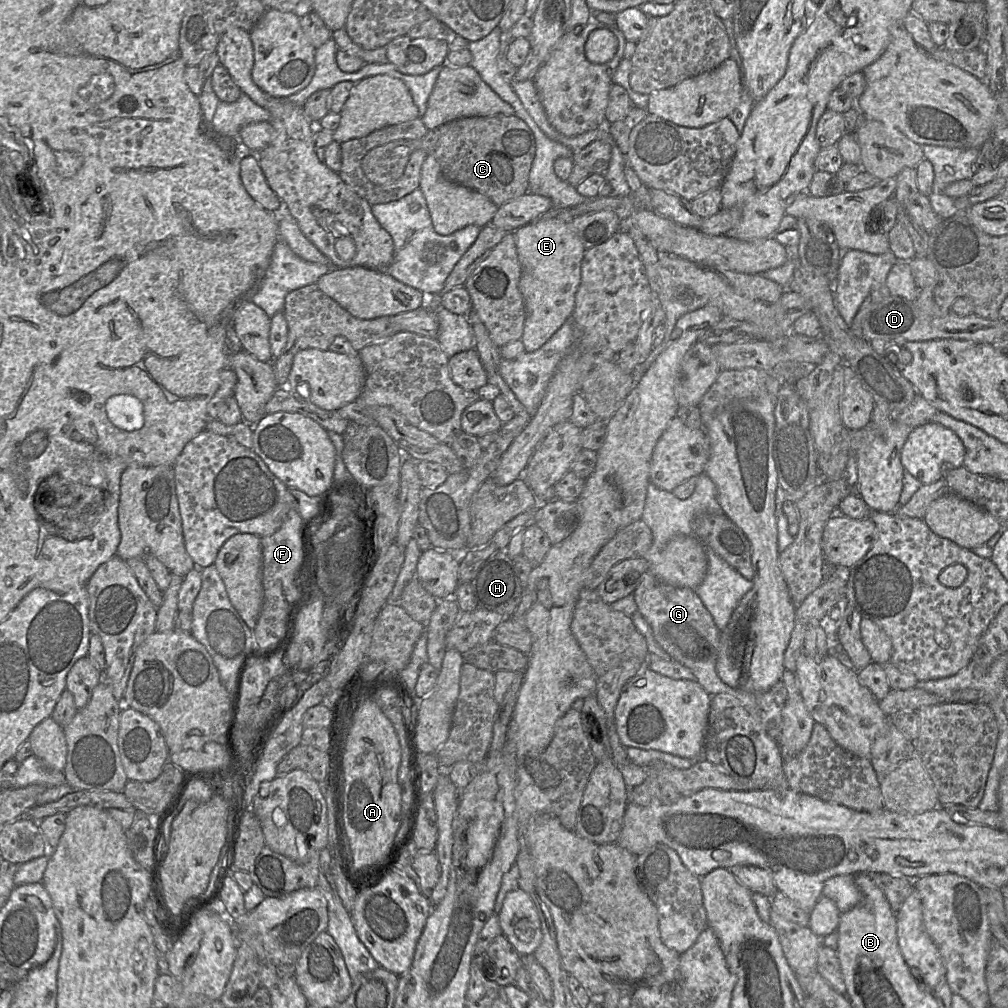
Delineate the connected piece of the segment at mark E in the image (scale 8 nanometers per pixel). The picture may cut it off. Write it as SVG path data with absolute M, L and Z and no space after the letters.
M539 217L535 221L518 228L514 234L521 267L519 289L523 296L526 315L521 340L525 351L533 352L542 347L572 315L575 295L581 280L581 262L586 249L571 227L570 221L557 218Z

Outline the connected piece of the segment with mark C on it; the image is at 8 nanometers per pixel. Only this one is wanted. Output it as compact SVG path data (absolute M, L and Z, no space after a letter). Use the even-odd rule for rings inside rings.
M516 115L465 117L430 130L417 117L342 142L338 174L370 205L388 203L419 188L422 164L427 155L432 155L446 179L486 196L500 207L526 194L535 152L533 132Z

